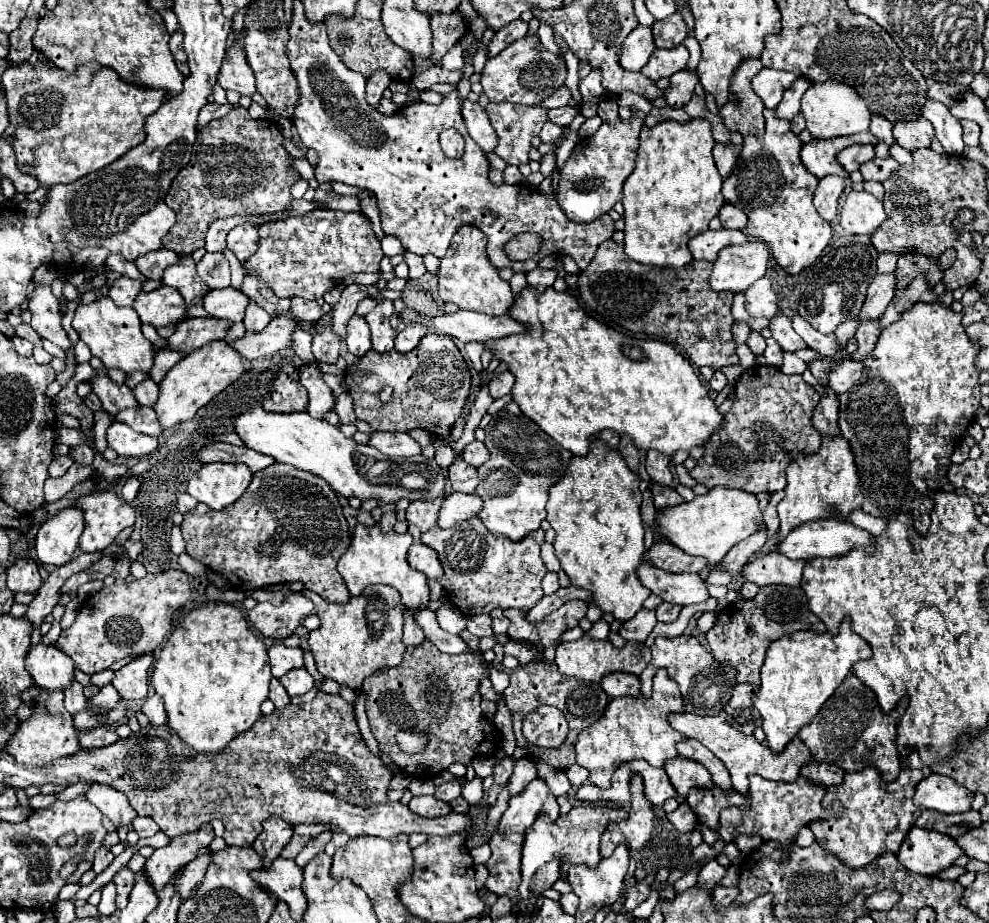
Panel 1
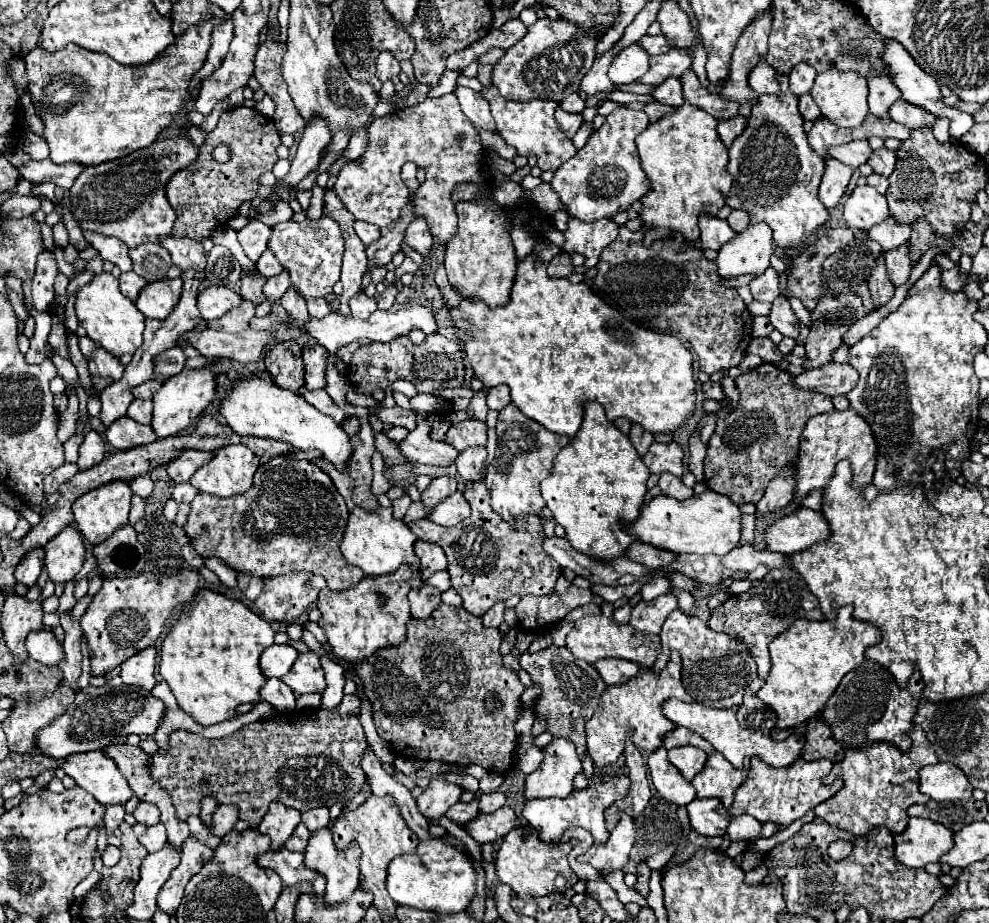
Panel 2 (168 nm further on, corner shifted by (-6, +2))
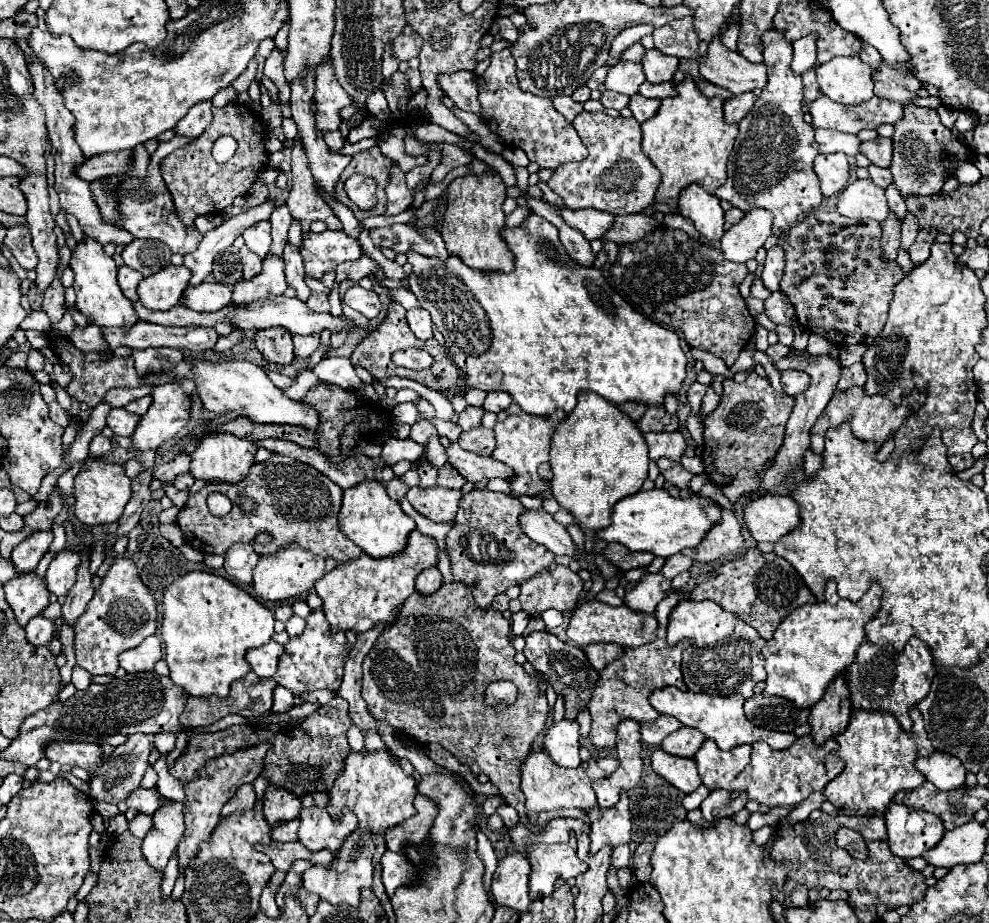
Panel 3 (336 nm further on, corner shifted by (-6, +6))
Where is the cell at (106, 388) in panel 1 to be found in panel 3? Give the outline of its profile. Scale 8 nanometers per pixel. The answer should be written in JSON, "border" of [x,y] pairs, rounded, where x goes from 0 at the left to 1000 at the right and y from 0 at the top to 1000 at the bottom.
{"border":[[[79,350],[75,352],[75,359],[71,361],[73,372],[77,372],[77,376],[81,376],[81,380],[91,382],[91,380],[101,380],[101,382],[109,382],[109,376],[105,376],[105,367],[101,367],[101,354],[99,352],[85,352],[81,354]]]}

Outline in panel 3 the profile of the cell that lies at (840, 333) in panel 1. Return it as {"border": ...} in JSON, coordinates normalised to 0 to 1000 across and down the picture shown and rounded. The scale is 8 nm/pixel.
{"border":[[[916,231],[916,235],[912,237],[912,268],[914,270],[918,270],[922,263],[924,263],[924,259],[926,259],[926,255],[928,255],[928,237],[926,237],[926,233],[924,231]]]}

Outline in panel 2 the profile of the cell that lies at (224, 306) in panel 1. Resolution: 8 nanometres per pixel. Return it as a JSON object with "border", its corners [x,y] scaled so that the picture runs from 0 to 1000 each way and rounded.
{"border":[[[214,309],[200,320],[200,335],[208,348],[224,343],[226,339],[241,333],[243,328],[245,328],[245,322],[237,313],[231,313],[224,309],[222,311]]]}

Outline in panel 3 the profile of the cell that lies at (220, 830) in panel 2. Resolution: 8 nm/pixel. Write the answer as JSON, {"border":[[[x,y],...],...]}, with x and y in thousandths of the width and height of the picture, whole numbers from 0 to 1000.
{"border":[[[255,850],[243,853],[243,855],[239,857],[239,861],[226,872],[224,885],[235,883],[235,881],[239,881],[241,876],[255,876],[255,874],[257,874],[257,866],[259,866],[259,859],[257,859],[257,853],[255,853]]]}

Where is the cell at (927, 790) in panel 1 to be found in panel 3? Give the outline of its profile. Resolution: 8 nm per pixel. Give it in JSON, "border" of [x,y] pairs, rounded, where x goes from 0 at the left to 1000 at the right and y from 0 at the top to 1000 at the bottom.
{"border":[[[944,814],[938,820],[928,820],[924,829],[936,842],[936,846],[944,848],[952,857],[963,857],[971,853],[977,842],[977,833],[973,824],[952,814]]]}

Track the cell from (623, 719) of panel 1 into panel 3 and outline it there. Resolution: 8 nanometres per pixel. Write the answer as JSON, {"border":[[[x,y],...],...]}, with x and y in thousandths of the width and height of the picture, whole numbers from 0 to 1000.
{"border":[[[677,638],[671,645],[671,653],[667,651],[663,658],[661,668],[665,671],[665,681],[663,681],[663,694],[647,699],[647,701],[633,701],[631,710],[617,720],[613,720],[607,727],[607,736],[603,738],[603,744],[599,749],[599,757],[595,762],[597,775],[599,775],[599,792],[597,792],[597,803],[603,809],[621,809],[623,807],[623,788],[629,779],[643,779],[645,783],[663,779],[667,772],[659,768],[655,762],[655,753],[663,746],[681,742],[686,746],[694,746],[694,740],[690,738],[690,727],[688,727],[688,716],[690,716],[690,705],[692,701],[698,701],[698,692],[692,692],[684,697],[681,701],[675,699],[673,694],[673,679],[675,679],[675,668],[679,660],[692,649],[694,640],[684,640]]]}

